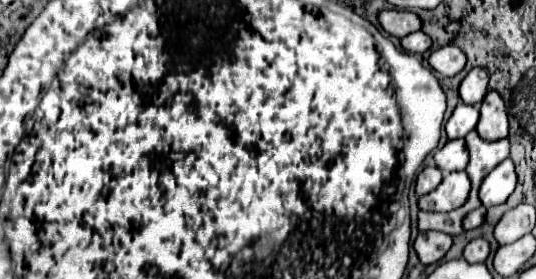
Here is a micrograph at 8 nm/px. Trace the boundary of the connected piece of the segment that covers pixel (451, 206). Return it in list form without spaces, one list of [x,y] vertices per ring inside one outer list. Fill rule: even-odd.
[[[451,172],[443,178],[437,190],[419,198],[421,210],[431,212],[449,212],[465,204],[471,190],[471,180],[465,172]]]

